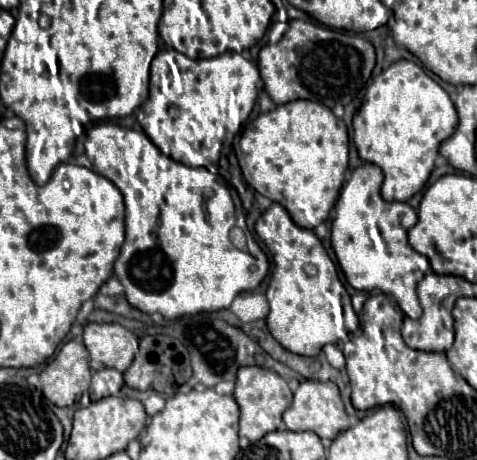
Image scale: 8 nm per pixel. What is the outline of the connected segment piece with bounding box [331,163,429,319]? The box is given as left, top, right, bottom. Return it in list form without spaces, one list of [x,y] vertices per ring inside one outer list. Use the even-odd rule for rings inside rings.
[[[365,163],[353,171],[351,179],[343,185],[335,205],[331,245],[341,271],[353,289],[381,289],[397,301],[407,317],[419,319],[421,305],[415,287],[425,275],[421,269],[429,269],[429,261],[407,243],[407,231],[417,223],[417,213],[407,203],[383,201],[379,195],[381,181],[383,173],[373,163]]]

